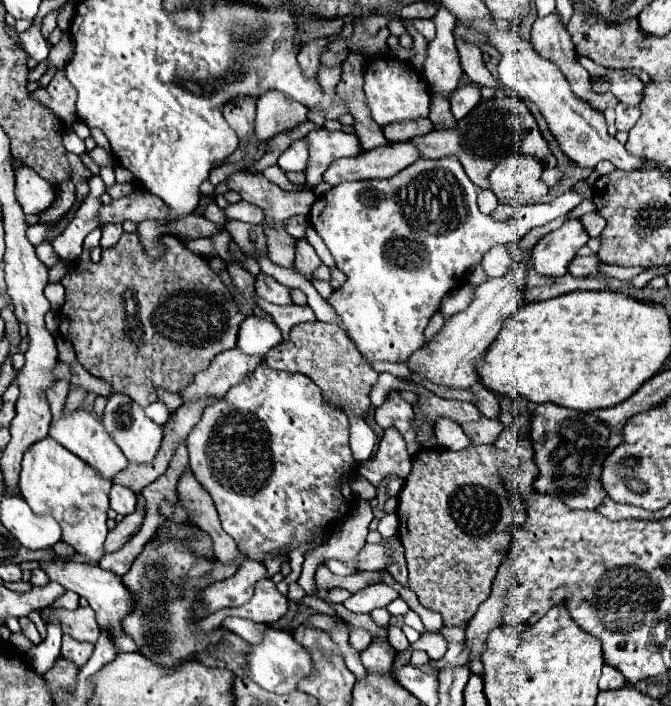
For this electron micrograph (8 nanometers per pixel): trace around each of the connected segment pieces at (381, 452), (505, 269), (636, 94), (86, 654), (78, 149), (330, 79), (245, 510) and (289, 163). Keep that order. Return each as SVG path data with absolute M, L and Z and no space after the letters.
M385 431L373 459L369 459L369 463L361 465L359 469L359 473L375 487L387 475L399 475L405 479L409 471L411 471L411 457L405 449L405 439L397 431Z
M497 245L491 251L487 251L487 255L483 257L483 269L489 277L503 277L505 273L509 273L511 265L513 265L513 257L507 245Z
M607 69L607 73L603 77L597 77L597 81L601 83L601 79L607 81L609 91L617 97L619 103L623 105L639 105L641 95L643 95L643 81L627 71L621 69Z
M63 635L63 657L73 661L77 667L83 667L83 663L91 657L93 645L91 643L81 643L71 639L69 635Z
M69 129L69 131L63 135L63 145L65 145L67 151L71 151L71 153L75 153L75 155L83 155L83 153L85 153L85 141L79 139L73 129Z
M341 65L333 67L320 66L317 79L321 87L323 87L327 93L333 91L341 80L342 69Z
M261 363L261 367L257 367L255 371L245 375L241 383L237 383L231 391L227 391L227 395L223 399L215 401L213 405L209 405L203 411L201 421L191 429L185 445L189 449L189 467L195 473L197 481L203 485L203 489L213 497L219 519L221 519L221 525L225 525L223 527L225 533L229 533L237 541L237 547L241 551L249 551L249 557L255 559L255 561L261 561L273 549L305 543L307 537L317 527L321 527L321 525L327 527L327 525L339 523L341 517L351 513L353 493L351 493L351 501L349 501L349 475L355 467L353 467L353 455L351 455L351 447L349 447L349 421L345 419L343 411L339 411L335 407L329 407L321 399L321 389L303 373L277 371L277 369L271 369L267 363Z
M299 139L287 151L281 153L277 165L283 171L305 171L307 159L309 159L309 155L307 155L307 147L305 147L305 139Z

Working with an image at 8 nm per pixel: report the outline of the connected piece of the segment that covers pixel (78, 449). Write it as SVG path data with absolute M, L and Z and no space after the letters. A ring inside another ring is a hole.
M63 409L61 417L51 423L49 435L57 443L61 443L65 449L69 449L77 457L81 457L85 463L89 463L91 467L95 467L105 479L111 479L117 471L121 471L129 463L125 459L125 455L121 455L121 449L117 447L117 443L113 441L113 437L109 437L109 433L105 431L103 423L97 417L91 417L91 413L87 413L83 409L75 409L71 413Z

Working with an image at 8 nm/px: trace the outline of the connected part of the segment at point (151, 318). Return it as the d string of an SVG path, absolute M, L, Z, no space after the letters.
M123 233L115 247L103 249L101 263L91 263L85 273L73 267L61 281L65 287L65 305L59 311L59 331L73 343L77 361L91 375L109 381L113 391L129 393L141 407L157 401L157 387L175 393L187 387L195 373L209 367L215 355L233 349L239 325L247 317L221 277L203 257L193 255L181 239L167 235L161 247L163 253L159 257L149 257L137 233Z

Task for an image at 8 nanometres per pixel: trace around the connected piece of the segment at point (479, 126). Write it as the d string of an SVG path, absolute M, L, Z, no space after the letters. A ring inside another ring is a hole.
M513 97L483 99L467 117L457 121L455 129L431 131L429 135L415 137L411 143L417 145L425 159L443 159L455 155L461 161L469 179L473 179L473 183L481 189L489 189L487 177L491 169L497 163L505 161L509 155L529 155L541 161L549 155L549 147L541 137L531 111L521 99Z

